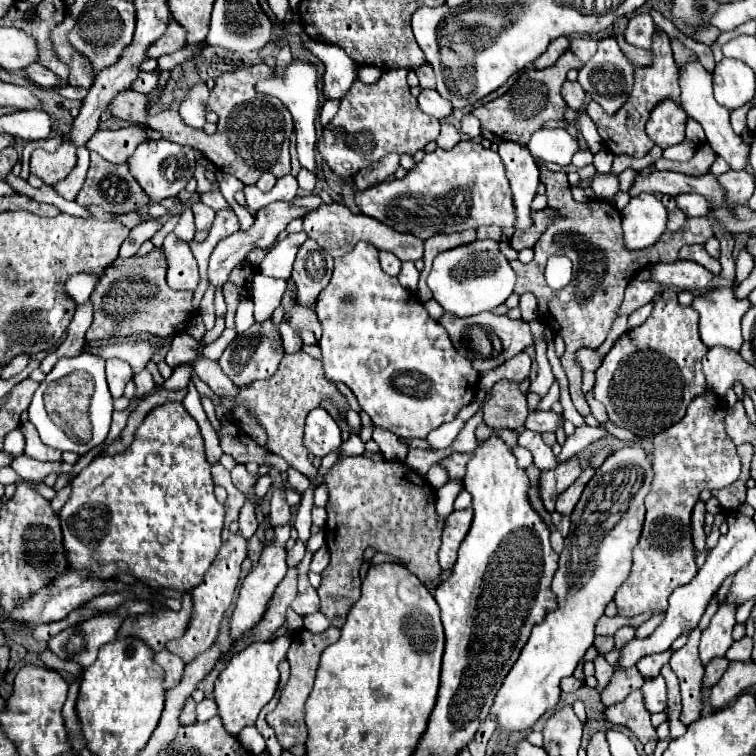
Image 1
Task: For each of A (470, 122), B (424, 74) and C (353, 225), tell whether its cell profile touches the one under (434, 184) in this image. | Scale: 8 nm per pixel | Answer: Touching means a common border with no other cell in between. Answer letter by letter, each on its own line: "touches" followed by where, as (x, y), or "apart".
A: touches (470, 138)
B: apart
C: touches (392, 227)

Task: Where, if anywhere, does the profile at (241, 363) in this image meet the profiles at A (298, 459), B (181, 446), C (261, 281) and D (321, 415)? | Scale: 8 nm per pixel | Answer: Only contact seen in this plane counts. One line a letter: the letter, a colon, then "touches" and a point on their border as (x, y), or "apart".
A: touches (266, 377)
B: apart
C: touches (264, 319)
D: apart

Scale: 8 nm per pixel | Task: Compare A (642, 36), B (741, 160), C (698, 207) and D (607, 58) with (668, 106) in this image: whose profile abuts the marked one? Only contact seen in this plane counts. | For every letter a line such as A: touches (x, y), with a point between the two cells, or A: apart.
A: apart
B: touches (683, 109)
C: apart
D: apart

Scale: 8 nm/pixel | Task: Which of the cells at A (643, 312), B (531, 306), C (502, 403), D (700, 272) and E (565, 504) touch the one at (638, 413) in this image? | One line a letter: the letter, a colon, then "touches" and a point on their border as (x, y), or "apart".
A: touches (646, 319)
B: apart
C: apart
D: touches (672, 287)
E: apart

